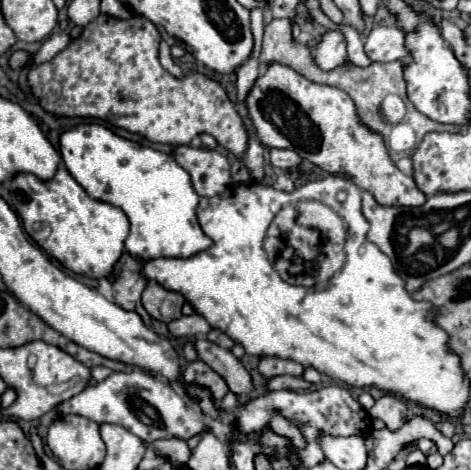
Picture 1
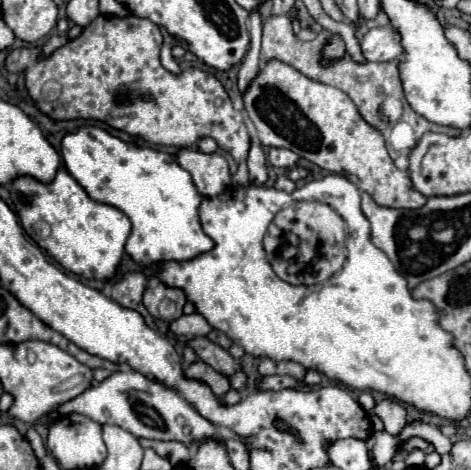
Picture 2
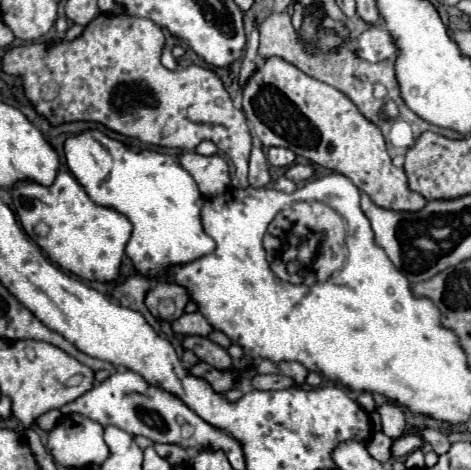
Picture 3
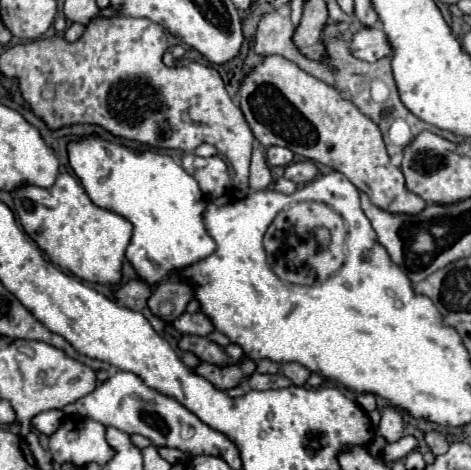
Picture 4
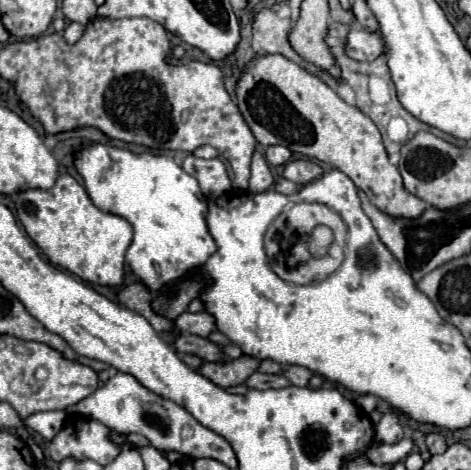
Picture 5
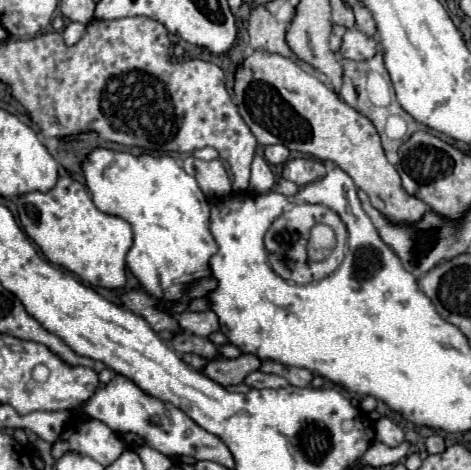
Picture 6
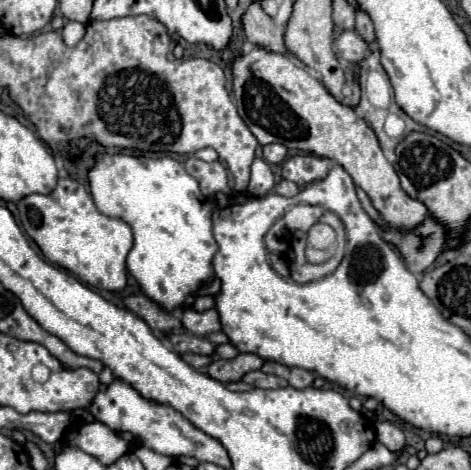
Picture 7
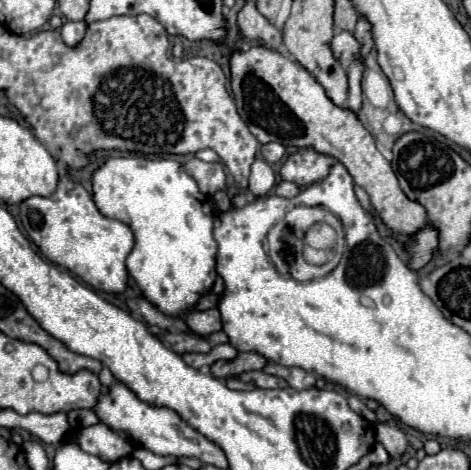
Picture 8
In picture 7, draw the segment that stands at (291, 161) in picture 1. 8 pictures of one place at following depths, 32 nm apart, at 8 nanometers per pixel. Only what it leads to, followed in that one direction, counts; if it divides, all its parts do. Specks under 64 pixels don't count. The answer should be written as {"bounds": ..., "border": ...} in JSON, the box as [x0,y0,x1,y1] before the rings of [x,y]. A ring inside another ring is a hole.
{"bounds":[262,144,286,164],"border":[[[266,144],[262,146],[262,156],[266,162],[272,162],[272,164],[278,164],[286,158],[286,146],[282,144]]]}

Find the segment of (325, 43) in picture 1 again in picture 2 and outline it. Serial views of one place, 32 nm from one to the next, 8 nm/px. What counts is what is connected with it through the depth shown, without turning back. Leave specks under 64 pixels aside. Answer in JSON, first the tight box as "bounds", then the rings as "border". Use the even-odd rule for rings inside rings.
{"bounds":[324,36,344,64],"border":[[[332,36],[332,42],[330,44],[326,44],[326,48],[324,48],[324,64],[330,64],[330,60],[336,60],[336,58],[340,58],[342,54],[344,54],[344,42],[340,40],[340,36]]]}

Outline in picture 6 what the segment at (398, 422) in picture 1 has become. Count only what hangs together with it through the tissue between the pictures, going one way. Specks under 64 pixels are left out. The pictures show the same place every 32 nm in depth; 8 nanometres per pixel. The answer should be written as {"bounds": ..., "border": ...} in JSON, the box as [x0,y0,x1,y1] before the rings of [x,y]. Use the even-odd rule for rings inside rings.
{"bounds":[376,418,404,446],"border":[[[382,418],[376,422],[376,440],[386,446],[398,446],[404,442],[404,432],[390,418]]]}

